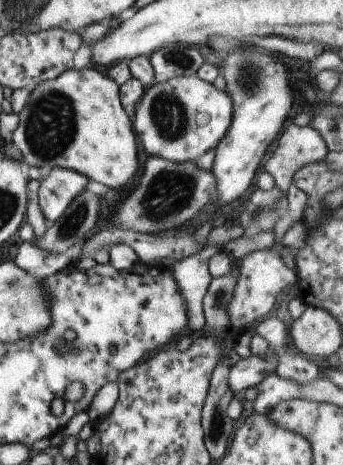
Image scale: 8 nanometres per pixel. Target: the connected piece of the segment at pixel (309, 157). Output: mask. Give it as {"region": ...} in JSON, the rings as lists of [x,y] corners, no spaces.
{"region":[[[292,123],[280,133],[276,149],[270,154],[263,168],[284,194],[302,167],[324,161],[327,153],[321,134],[308,125],[299,127]]]}

